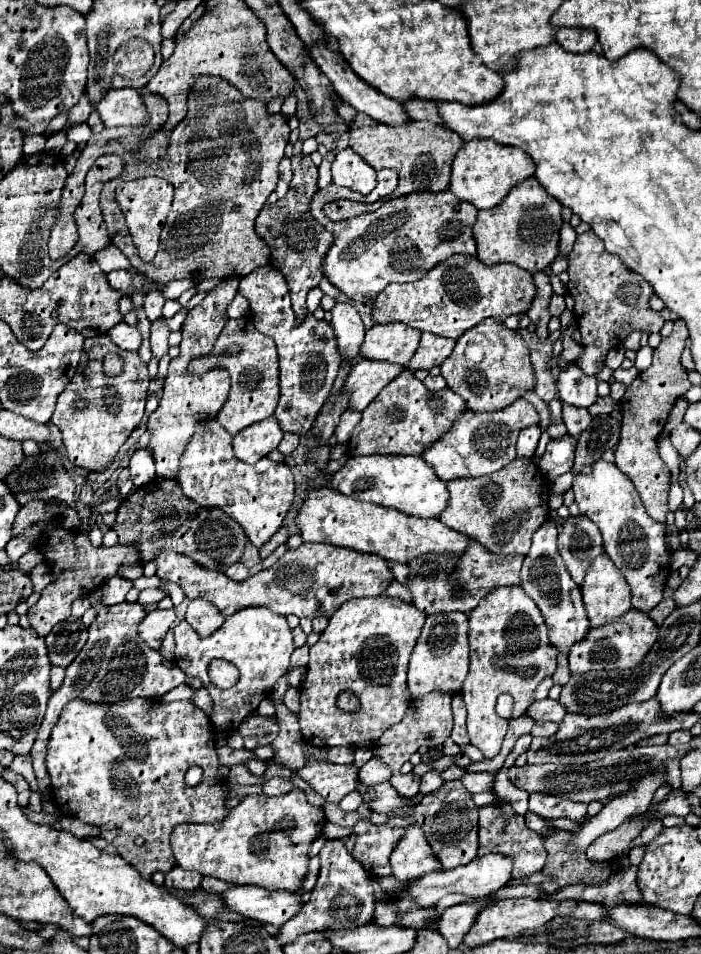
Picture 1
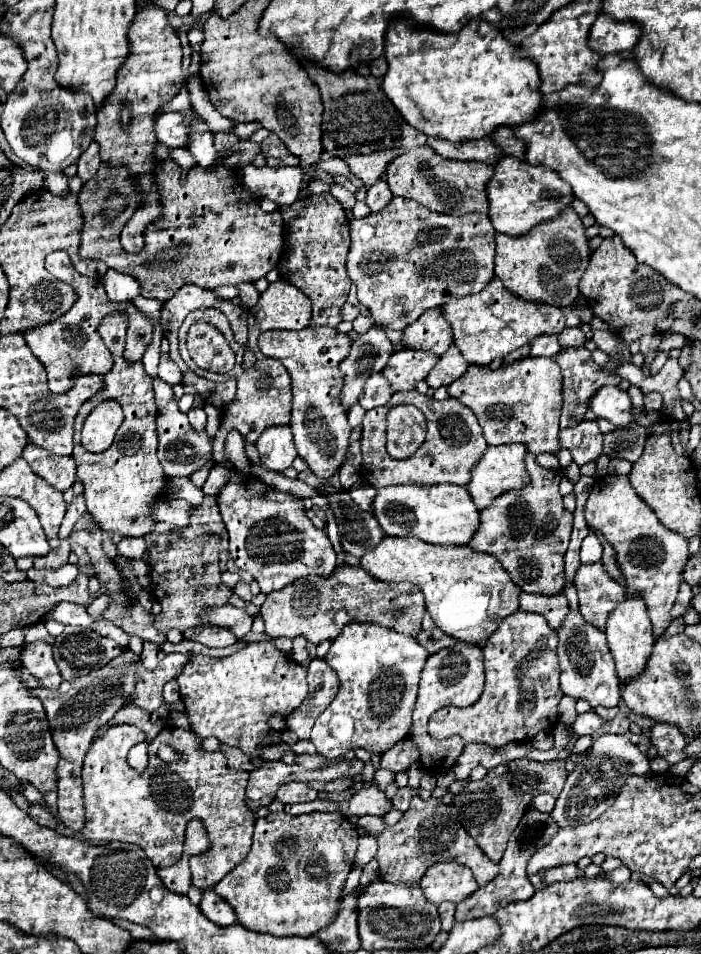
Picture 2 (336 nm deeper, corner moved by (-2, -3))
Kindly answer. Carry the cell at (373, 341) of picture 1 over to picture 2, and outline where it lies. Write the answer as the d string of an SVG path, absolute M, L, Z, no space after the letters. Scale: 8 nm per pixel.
M428 309L402 331L402 345L408 349L442 355L452 343L452 329L440 309Z

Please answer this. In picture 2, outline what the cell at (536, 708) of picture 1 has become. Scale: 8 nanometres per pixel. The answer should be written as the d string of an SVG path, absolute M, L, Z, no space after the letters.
M586 711L586 713L580 713L580 715L576 717L572 729L574 729L580 737L582 737L582 735L594 735L594 733L600 729L602 723L604 723L604 721L602 721L600 715L596 715L594 711Z

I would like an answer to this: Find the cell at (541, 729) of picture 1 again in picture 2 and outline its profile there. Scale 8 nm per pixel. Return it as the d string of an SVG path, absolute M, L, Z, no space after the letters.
M602 735L594 741L590 751L584 753L584 757L576 761L576 767L568 775L566 785L562 793L558 795L556 807L550 815L560 827L574 827L574 825L590 823L596 817L600 817L616 801L628 777L650 775L650 773L652 773L650 761L634 743L630 743L622 735Z

